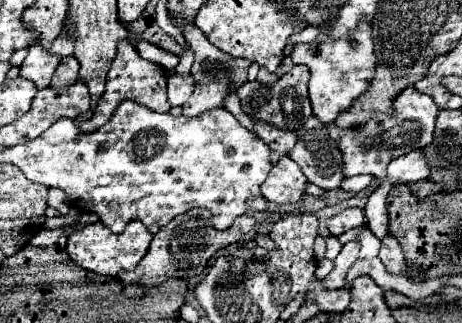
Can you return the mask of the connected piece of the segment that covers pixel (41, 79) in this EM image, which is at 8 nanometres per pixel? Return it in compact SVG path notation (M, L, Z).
M34 44L28 48L28 56L24 58L20 66L20 76L26 80L32 80L38 90L50 86L50 78L58 66L58 58L50 54L50 50L44 50L42 46Z

